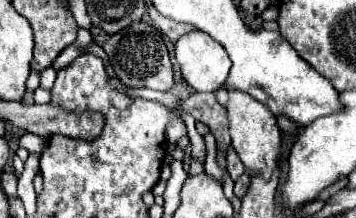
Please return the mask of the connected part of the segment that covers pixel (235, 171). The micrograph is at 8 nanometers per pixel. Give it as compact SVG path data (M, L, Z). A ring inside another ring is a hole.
M230 148L230 152L228 152L228 158L226 158L226 170L228 170L228 174L230 174L230 178L232 178L232 182L236 182L242 174L244 174L244 166L240 164L240 160L238 160L238 154L234 152L234 148Z

